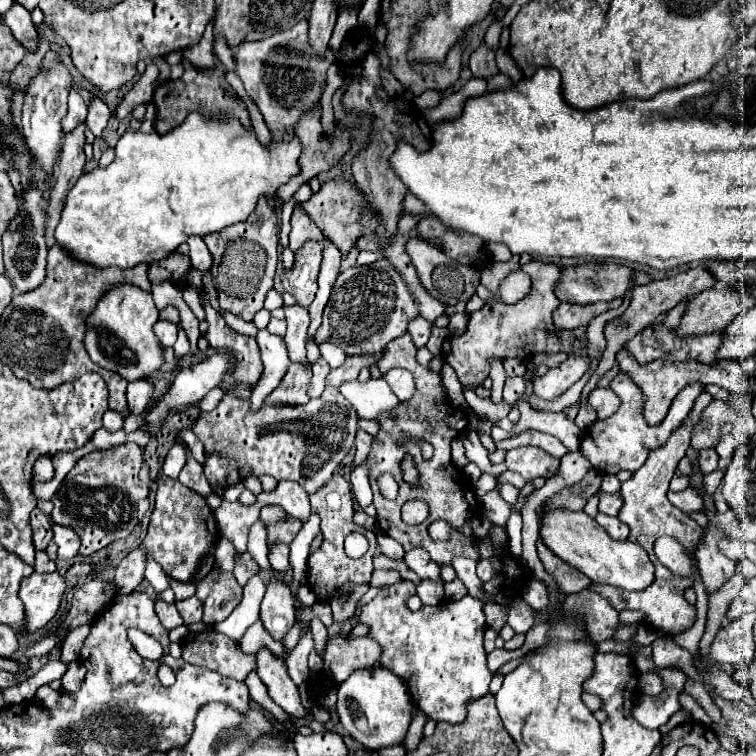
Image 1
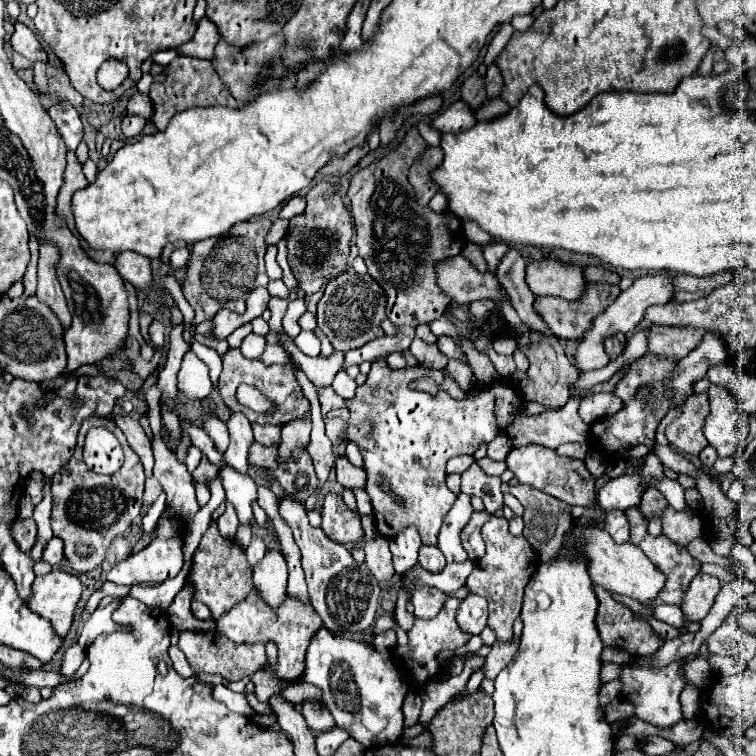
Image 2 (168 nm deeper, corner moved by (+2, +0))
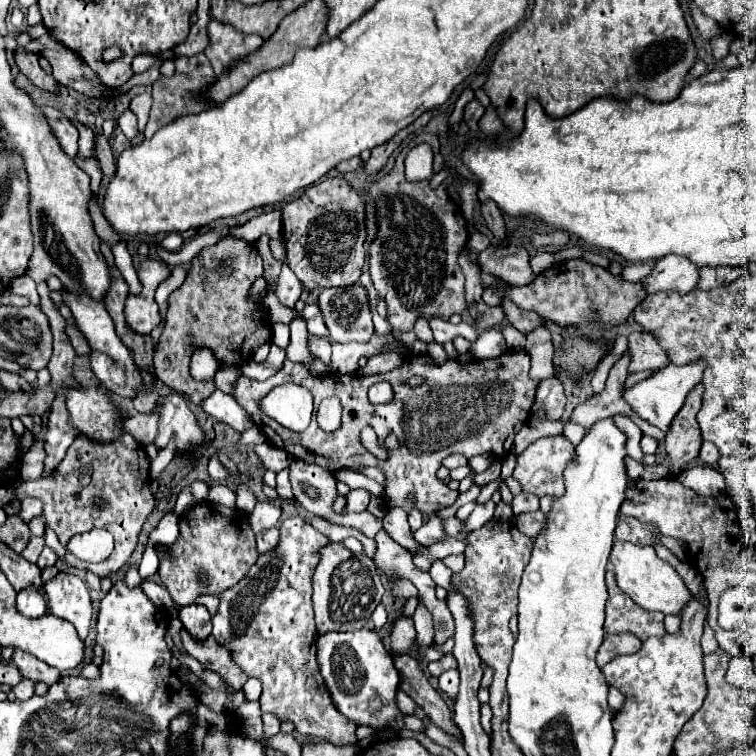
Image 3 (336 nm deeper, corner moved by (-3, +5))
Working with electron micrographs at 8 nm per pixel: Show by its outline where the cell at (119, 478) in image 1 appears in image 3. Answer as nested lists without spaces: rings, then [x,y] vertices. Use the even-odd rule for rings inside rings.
[[[128,433],[122,435],[122,439],[118,439],[118,443],[110,443],[110,447],[94,447],[92,443],[86,443],[86,439],[76,437],[74,443],[68,447],[66,457],[58,465],[58,471],[54,471],[54,475],[50,475],[50,479],[22,481],[20,487],[14,491],[14,495],[16,495],[16,499],[36,497],[36,499],[42,501],[42,507],[44,507],[44,513],[42,513],[44,525],[50,527],[58,535],[58,539],[60,539],[60,543],[64,547],[68,545],[68,541],[74,535],[86,533],[86,531],[90,531],[94,527],[102,527],[102,529],[110,531],[114,535],[114,551],[102,563],[92,565],[92,563],[76,559],[70,551],[66,551],[66,563],[70,567],[90,569],[98,577],[108,577],[108,575],[120,571],[130,561],[130,555],[132,555],[132,551],[136,549],[136,543],[138,543],[138,533],[140,533],[146,517],[154,509],[154,497],[150,493],[150,479],[148,479],[148,473],[142,471],[142,461],[144,459],[146,459],[146,455],[142,451],[142,445],[138,441],[134,441],[134,437],[128,435]]]

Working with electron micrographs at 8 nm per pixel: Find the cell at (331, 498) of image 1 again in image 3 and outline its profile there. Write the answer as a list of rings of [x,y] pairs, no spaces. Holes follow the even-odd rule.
[[[352,489],[348,495],[346,495],[346,509],[352,511],[352,513],[360,513],[368,507],[368,501],[370,501],[370,493],[364,491],[364,489]]]

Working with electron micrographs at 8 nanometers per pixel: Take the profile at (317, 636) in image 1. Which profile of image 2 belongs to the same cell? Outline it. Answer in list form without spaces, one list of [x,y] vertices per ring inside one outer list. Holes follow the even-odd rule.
[[[319,628],[307,648],[301,680],[323,690],[323,704],[333,714],[337,726],[347,730],[349,736],[359,740],[365,748],[395,744],[401,738],[401,706],[409,686],[401,678],[401,672],[389,654],[381,654],[363,642],[339,638],[327,628]]]

